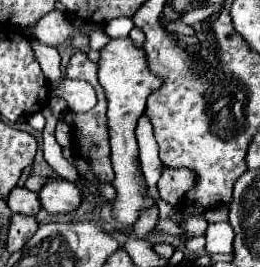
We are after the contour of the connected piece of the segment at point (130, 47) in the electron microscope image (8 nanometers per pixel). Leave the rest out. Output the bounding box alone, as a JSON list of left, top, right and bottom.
[98,39,164,227]

